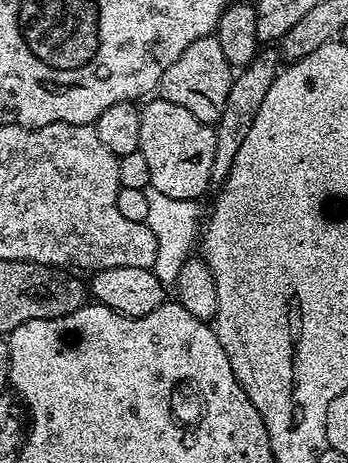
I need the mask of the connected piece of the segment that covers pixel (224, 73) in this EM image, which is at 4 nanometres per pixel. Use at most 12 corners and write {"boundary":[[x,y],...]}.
{"boundary":[[200,38],[163,72],[159,94],[215,124],[234,67]]}

